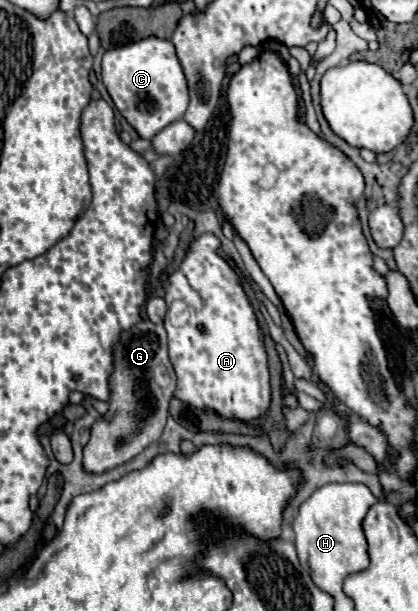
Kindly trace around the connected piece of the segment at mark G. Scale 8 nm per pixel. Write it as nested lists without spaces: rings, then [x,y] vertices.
[[[144,324],[144,332],[138,332],[138,326],[122,332],[118,344],[114,346],[114,372],[110,376],[110,410],[102,420],[92,426],[92,436],[88,446],[84,448],[84,468],[88,472],[106,472],[112,470],[134,456],[138,456],[146,446],[156,442],[162,436],[166,416],[168,416],[168,402],[176,390],[176,376],[174,368],[168,360],[166,348],[166,332],[164,326]]]

